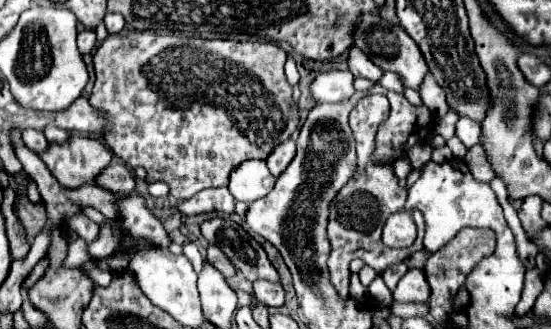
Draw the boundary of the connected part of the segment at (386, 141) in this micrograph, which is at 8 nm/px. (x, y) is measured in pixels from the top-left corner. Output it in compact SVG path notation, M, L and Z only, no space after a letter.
M375 85L369 92L385 94L390 103L389 117L379 126L379 131L377 132L376 149L372 155L372 160L376 163L383 163L389 160L394 162L406 156L416 143L422 141L424 129L428 133L428 127L432 125L432 111L428 107L424 107L424 105L416 107L416 105L409 103L403 94L386 90L380 85Z

